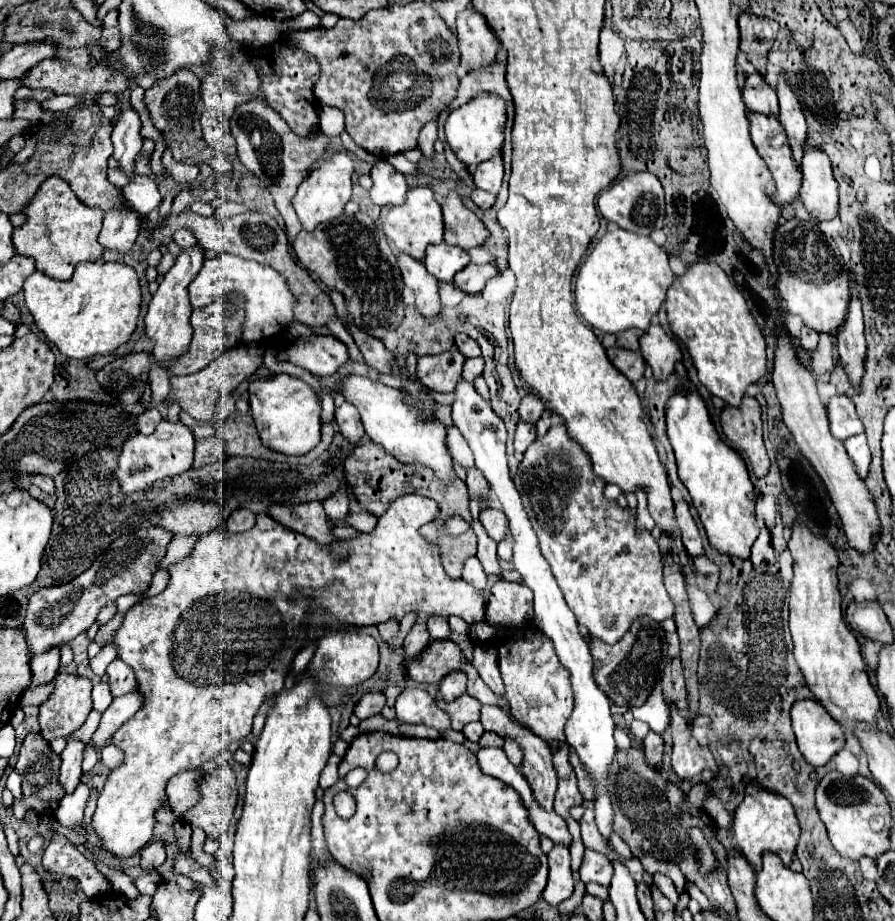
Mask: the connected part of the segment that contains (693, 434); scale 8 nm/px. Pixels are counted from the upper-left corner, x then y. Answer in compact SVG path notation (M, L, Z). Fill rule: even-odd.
M678 388L668 398L666 426L670 444L676 454L678 476L690 492L692 506L704 524L710 544L728 556L748 558L750 548L758 538L758 528L754 526L754 486L742 456L720 440L708 416L708 408L698 392Z

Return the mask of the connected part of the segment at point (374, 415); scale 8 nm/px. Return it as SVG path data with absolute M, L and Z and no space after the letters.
M352 374L344 378L340 384L340 394L346 398L346 402L354 404L360 412L364 430L368 438L376 444L380 444L388 454L392 454L398 462L404 464L422 464L434 470L436 478L440 478L444 484L456 482L456 472L452 468L452 458L446 450L446 430L440 426L440 422L422 422L418 416L404 406L402 394L396 388L384 386L380 382L372 382L370 378Z

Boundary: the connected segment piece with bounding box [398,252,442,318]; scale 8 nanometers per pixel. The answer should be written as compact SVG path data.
M404 252L398 254L398 268L402 272L404 284L416 294L416 308L420 310L420 314L434 318L442 308L438 298L438 280L428 274L426 266L420 260L414 260Z

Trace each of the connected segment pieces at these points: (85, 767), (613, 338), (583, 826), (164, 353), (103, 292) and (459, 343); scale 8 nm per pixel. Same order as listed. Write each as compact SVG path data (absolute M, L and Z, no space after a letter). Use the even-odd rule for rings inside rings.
M87 746L84 752L83 762L82 762L82 773L90 771L97 763L98 750L92 746Z
M630 328L630 330L624 330L624 332L616 332L616 334L606 334L602 338L602 346L604 348L616 346L616 348L638 350L638 338L640 336L642 336L642 330L638 330L638 328Z
M586 810L582 820L580 820L580 830L582 830L582 842L586 848L590 850L596 850L596 852L602 852L606 854L608 858L612 858L614 854L608 850L606 846L606 840L600 836L596 824L594 824L594 812L592 810Z
M194 244L192 250L184 248L180 254L176 254L174 266L168 270L168 274L158 286L158 292L150 300L148 314L144 316L144 330L146 330L146 336L154 342L154 350L152 350L154 358L162 364L166 364L170 358L184 354L190 344L192 328L188 324L188 318L192 314L192 308L188 302L188 286L192 278L196 278L196 274L200 272L202 264L204 264L204 248L200 248L198 244Z
M82 262L66 282L34 272L26 278L22 290L36 326L68 358L88 360L110 354L126 344L136 330L142 298L140 284L136 272L122 262Z
M456 334L456 348L466 356L466 358L472 358L472 356L480 356L480 346L466 334Z

